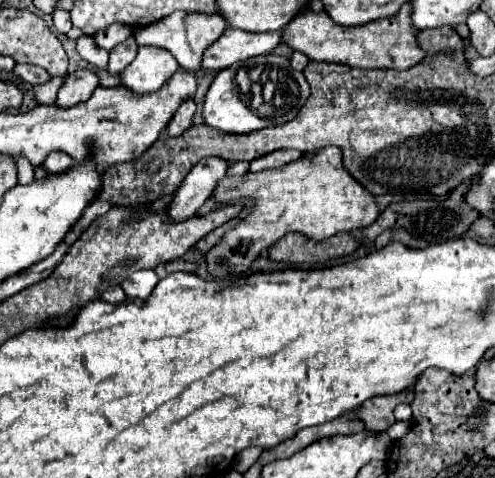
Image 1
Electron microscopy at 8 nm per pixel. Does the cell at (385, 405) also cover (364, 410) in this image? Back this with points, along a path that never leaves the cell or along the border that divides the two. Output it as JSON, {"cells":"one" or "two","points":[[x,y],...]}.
{"cells":"one","points":[[375,411]]}

